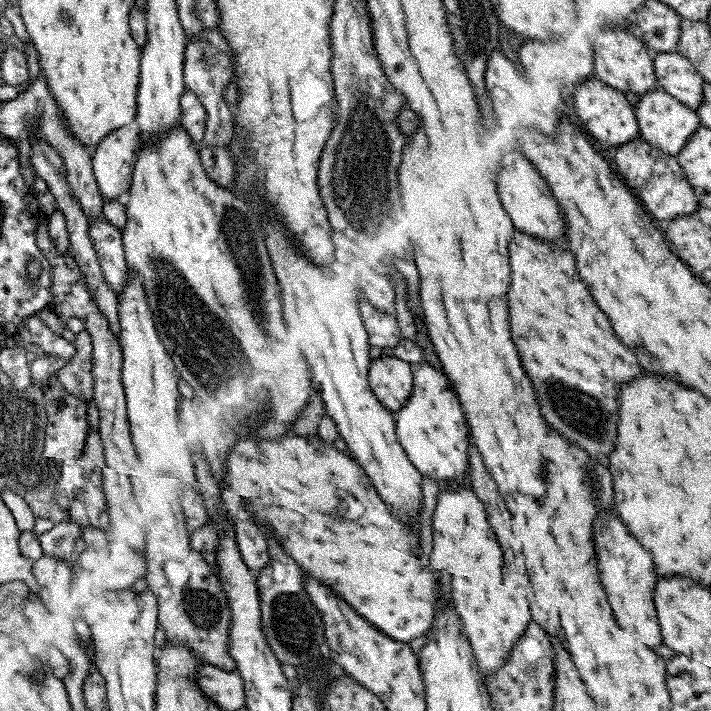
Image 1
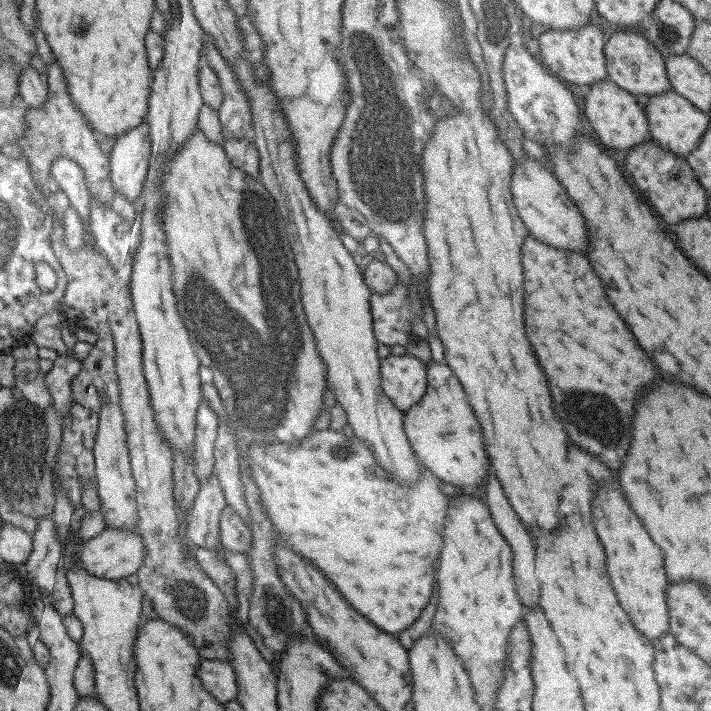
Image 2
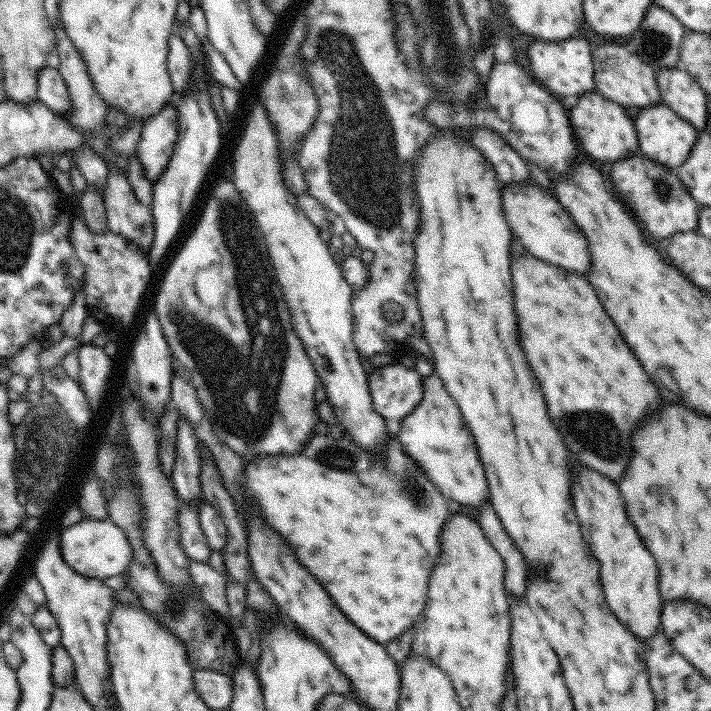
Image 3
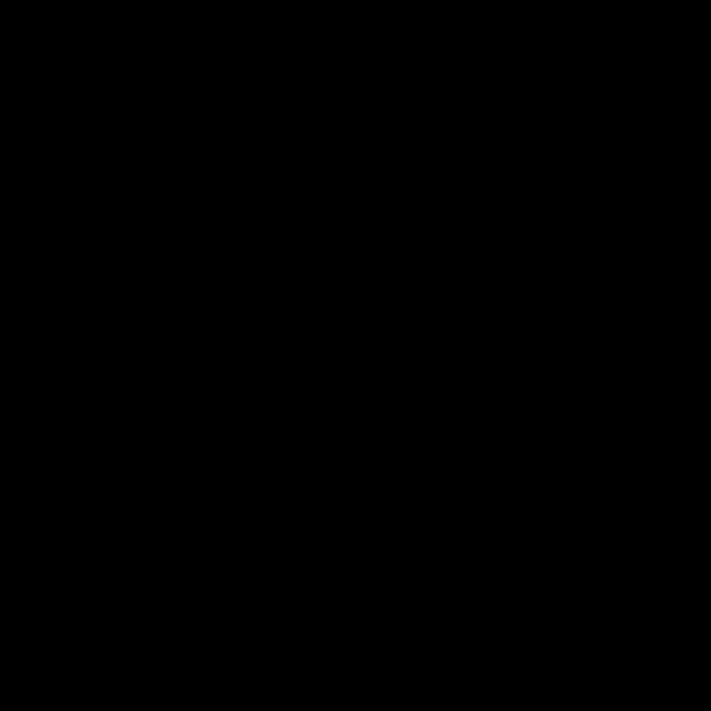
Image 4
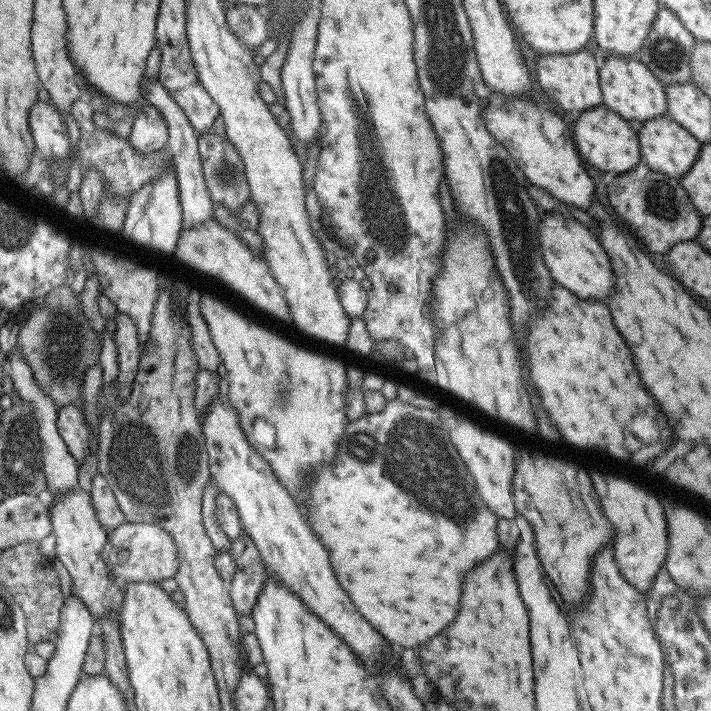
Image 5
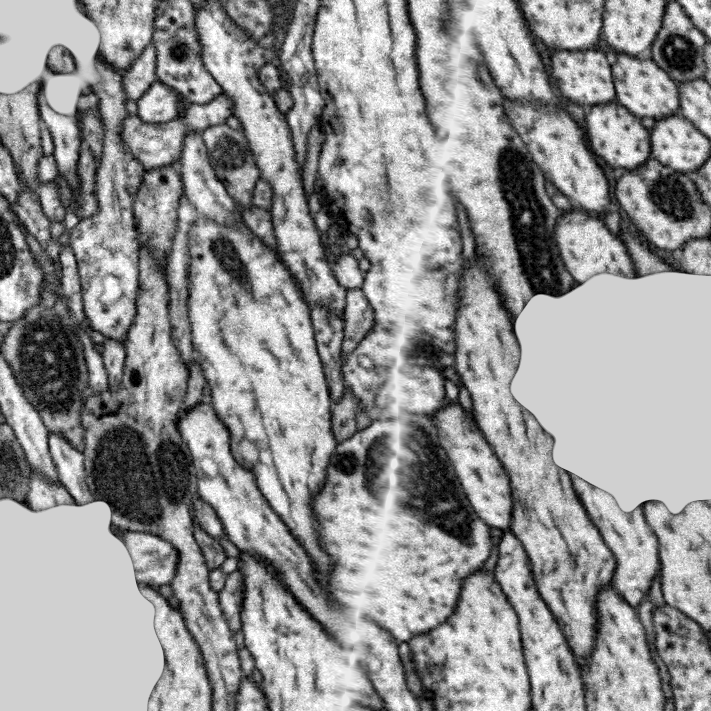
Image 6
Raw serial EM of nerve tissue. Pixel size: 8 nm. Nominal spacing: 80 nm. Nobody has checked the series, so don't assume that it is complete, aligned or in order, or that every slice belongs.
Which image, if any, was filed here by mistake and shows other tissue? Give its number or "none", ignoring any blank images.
none

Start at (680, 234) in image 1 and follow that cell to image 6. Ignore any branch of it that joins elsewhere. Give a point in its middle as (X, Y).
(701, 261)

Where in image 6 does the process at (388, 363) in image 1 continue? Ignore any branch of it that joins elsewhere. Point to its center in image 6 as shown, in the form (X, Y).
(413, 389)

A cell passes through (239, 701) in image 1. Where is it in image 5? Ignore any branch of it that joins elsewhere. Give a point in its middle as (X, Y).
(251, 695)

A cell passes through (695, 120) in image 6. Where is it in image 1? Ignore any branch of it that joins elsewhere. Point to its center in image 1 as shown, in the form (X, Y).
(675, 75)

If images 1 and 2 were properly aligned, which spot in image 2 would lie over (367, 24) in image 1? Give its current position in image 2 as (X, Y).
(386, 9)

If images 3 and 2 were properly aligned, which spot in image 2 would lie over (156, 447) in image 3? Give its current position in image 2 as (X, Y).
(180, 445)

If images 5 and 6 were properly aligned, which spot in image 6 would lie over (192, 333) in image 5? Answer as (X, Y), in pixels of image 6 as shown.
(175, 358)

